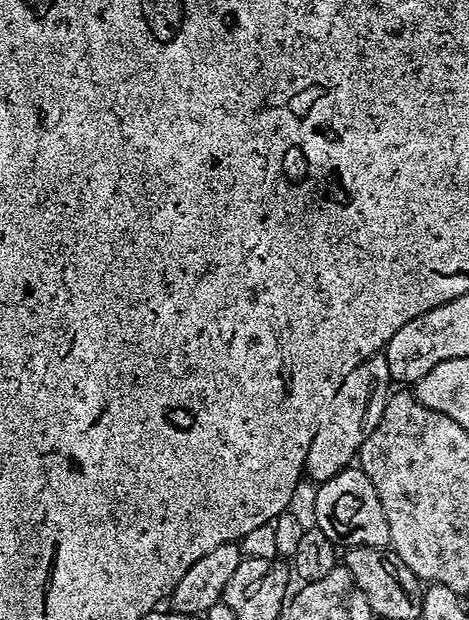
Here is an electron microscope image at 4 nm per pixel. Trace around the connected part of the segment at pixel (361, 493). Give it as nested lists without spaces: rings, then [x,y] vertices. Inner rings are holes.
[[[350,465],[331,477],[326,483],[316,488],[317,496],[313,499],[313,520],[315,526],[335,545],[342,548],[350,547],[389,547],[389,530],[387,529],[387,513],[383,511],[383,501],[379,501],[379,493],[375,485],[367,477],[367,473],[360,466]]]

